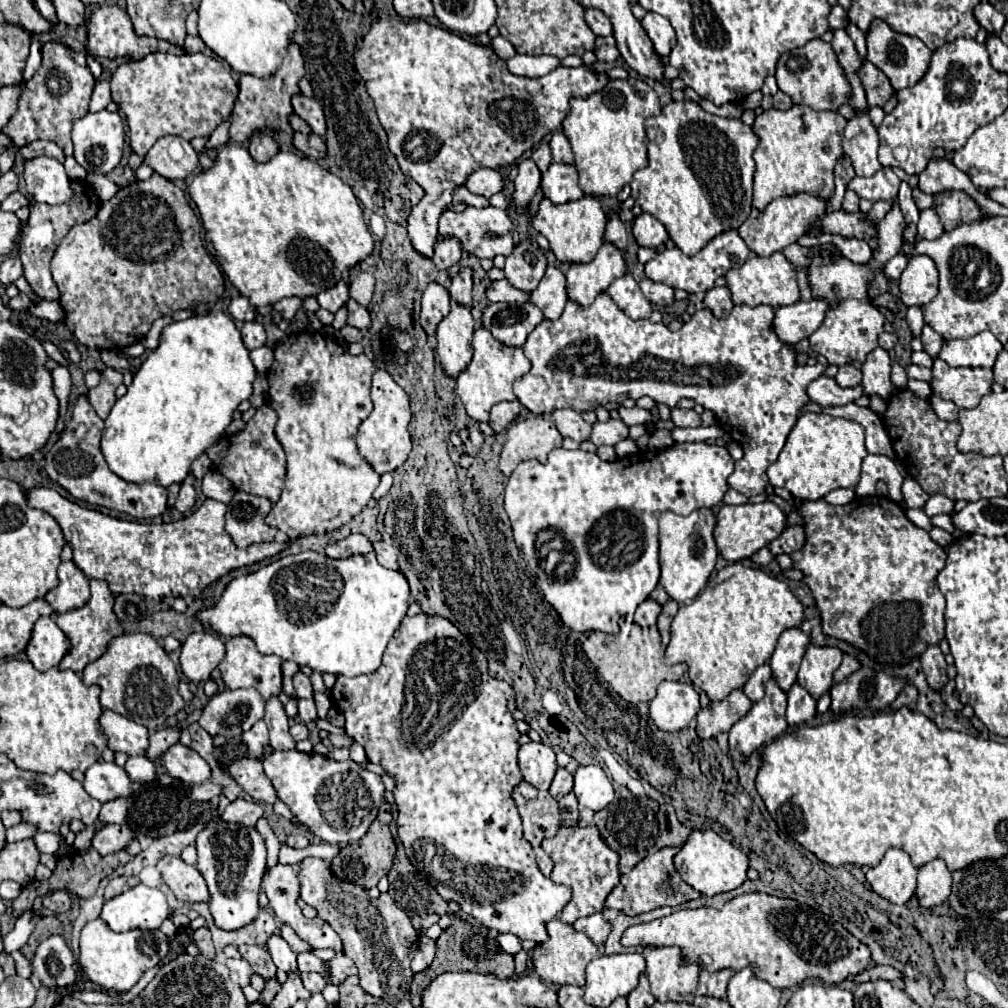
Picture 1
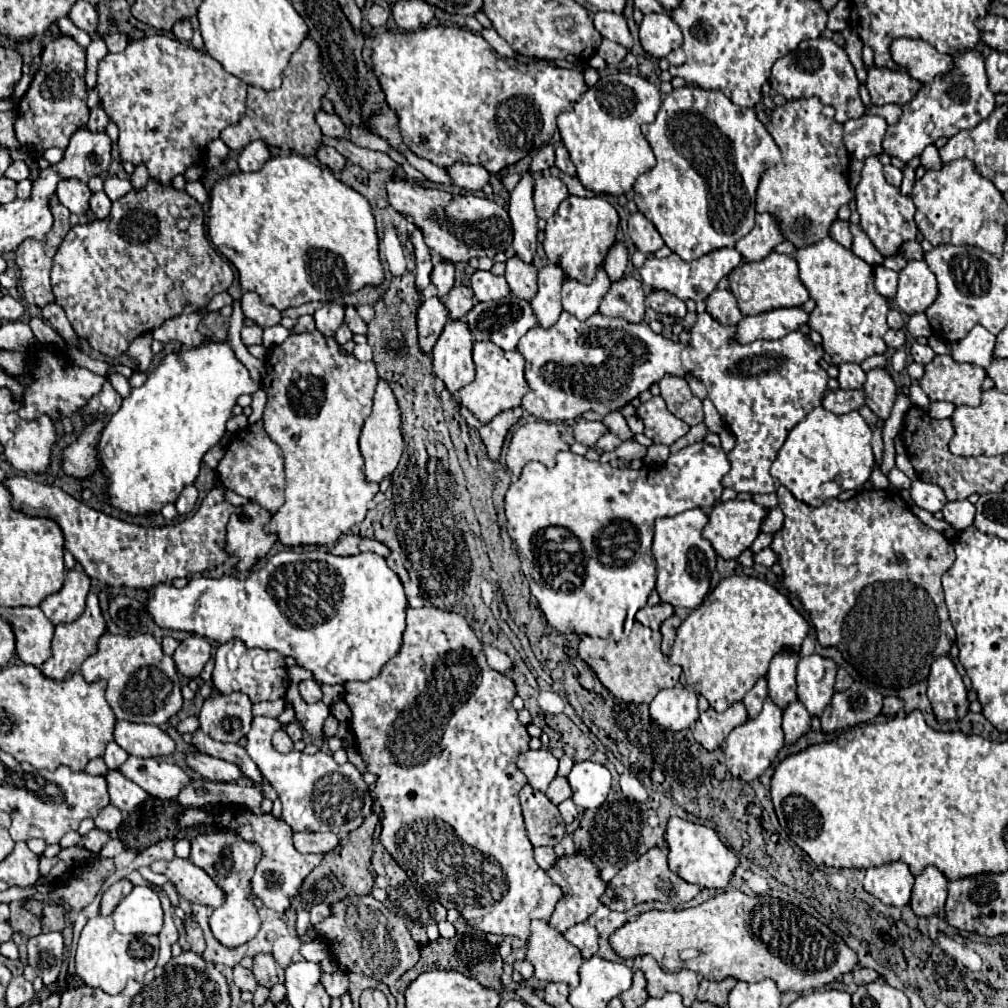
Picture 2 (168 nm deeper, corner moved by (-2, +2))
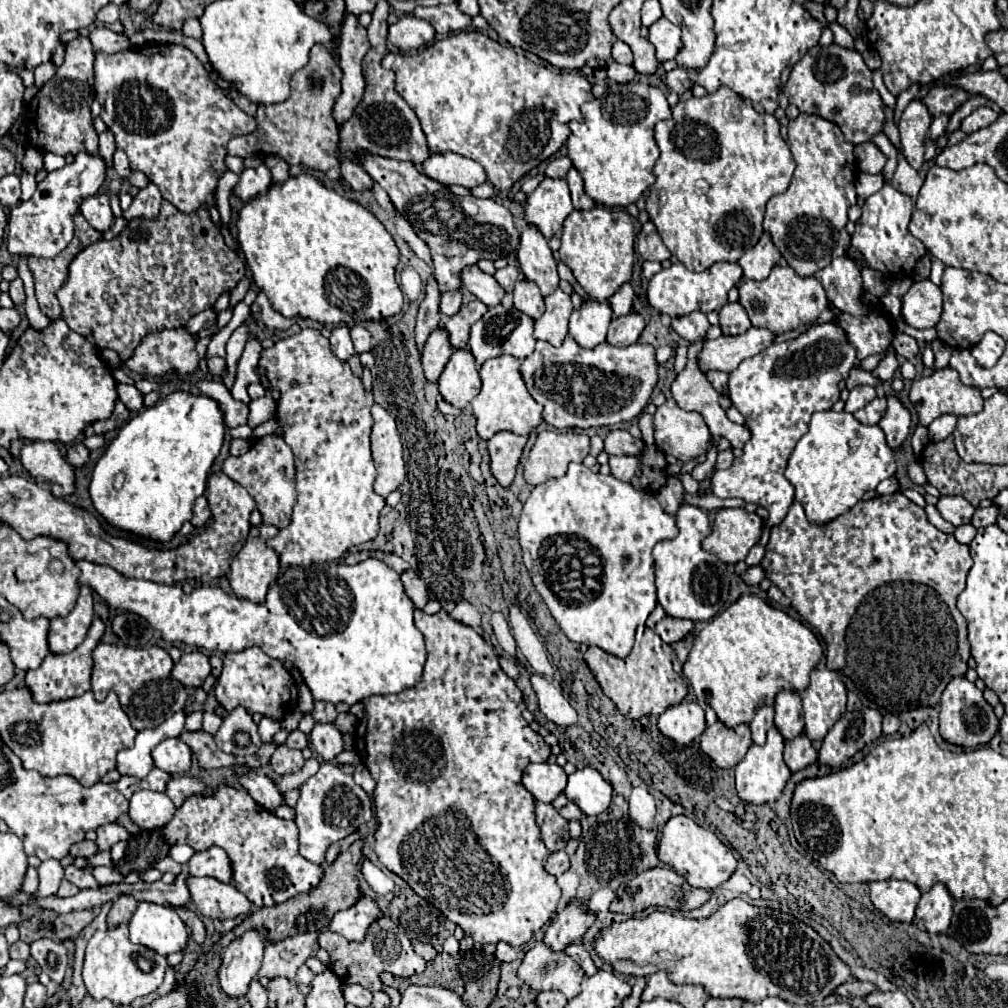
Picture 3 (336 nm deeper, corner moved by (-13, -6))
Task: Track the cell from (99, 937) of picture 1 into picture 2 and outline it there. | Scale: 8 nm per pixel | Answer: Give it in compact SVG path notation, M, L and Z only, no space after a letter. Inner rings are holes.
M95 916L81 930L77 952L75 952L75 970L77 976L87 984L101 988L107 994L121 992L127 982L143 980L145 972L155 968L159 956L159 938L157 936L135 936L135 934L119 934L113 928L111 916Z

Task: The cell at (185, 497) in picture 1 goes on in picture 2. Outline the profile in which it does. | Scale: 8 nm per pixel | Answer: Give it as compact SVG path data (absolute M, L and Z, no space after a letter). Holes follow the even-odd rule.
M185 486L185 490L181 492L181 496L179 496L177 504L175 504L177 506L177 512L181 516L191 514L193 508L195 508L195 502L197 502L197 488L195 486Z

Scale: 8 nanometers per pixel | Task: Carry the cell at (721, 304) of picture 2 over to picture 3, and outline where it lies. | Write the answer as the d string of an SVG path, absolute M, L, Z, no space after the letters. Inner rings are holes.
M728 302L726 306L722 306L720 310L720 328L722 334L744 334L750 328L750 320L746 310L738 304L738 302Z

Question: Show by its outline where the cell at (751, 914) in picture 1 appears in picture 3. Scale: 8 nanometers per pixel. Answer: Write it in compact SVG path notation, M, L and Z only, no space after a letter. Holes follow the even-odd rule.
M742 898L726 902L712 916L702 920L656 910L642 920L632 918L628 922L612 924L596 938L596 952L624 976L650 976L662 970L674 984L702 984L714 998L742 998L750 1002L760 1002L766 996L778 996L790 1004L820 1002L852 976L850 966L834 954L832 946L814 928L792 914L774 908L758 908Z

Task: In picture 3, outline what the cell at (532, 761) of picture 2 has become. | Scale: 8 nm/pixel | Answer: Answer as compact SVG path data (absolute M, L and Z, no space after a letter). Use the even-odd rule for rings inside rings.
M556 762L528 764L522 784L536 800L552 802L566 788L566 772Z

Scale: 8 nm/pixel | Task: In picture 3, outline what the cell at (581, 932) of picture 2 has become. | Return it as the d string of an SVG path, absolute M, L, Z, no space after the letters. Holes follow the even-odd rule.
M582 942L570 944L564 952L566 952L568 956L572 956L572 958L574 958L582 968L584 968L586 976L592 976L592 974L596 974L596 972L598 972L598 968L596 968L596 964L594 964L594 960L592 960L590 952L586 950L586 946L584 946Z

